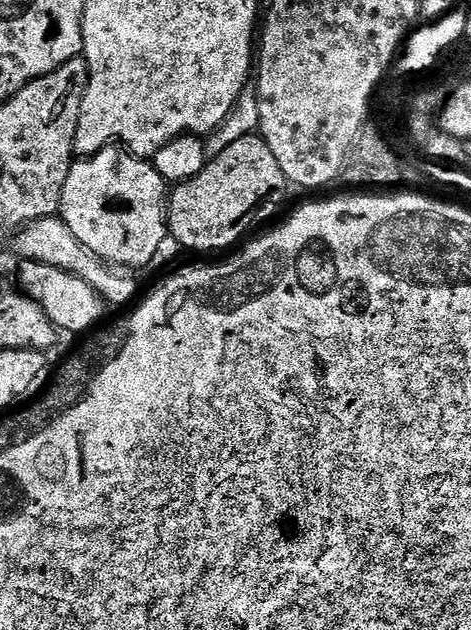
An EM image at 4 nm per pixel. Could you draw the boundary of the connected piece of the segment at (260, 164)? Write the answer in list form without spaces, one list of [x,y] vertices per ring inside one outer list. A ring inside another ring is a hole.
[[[256,133],[241,137],[241,141],[217,153],[217,157],[208,159],[197,177],[178,184],[170,192],[167,212],[170,238],[175,238],[187,251],[226,252],[236,246],[234,243],[254,223],[263,223],[282,209],[287,190],[285,173],[263,136]]]

